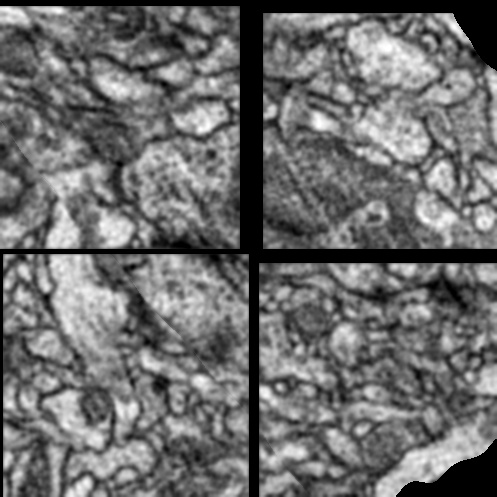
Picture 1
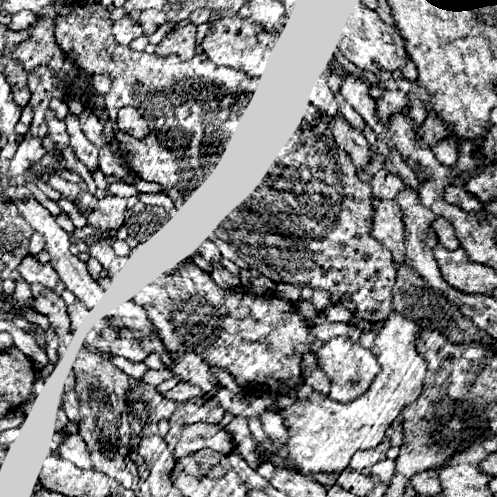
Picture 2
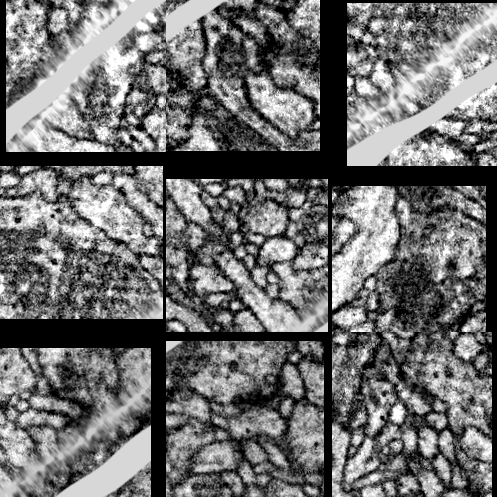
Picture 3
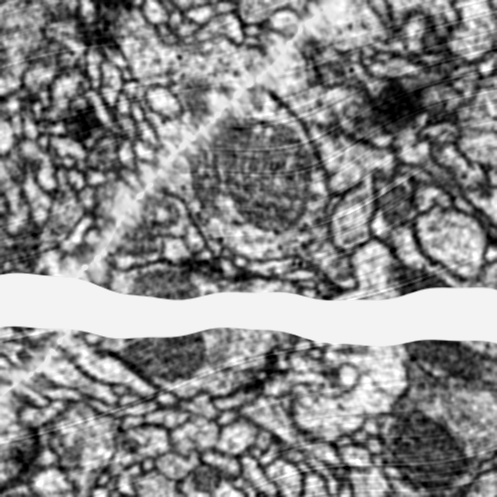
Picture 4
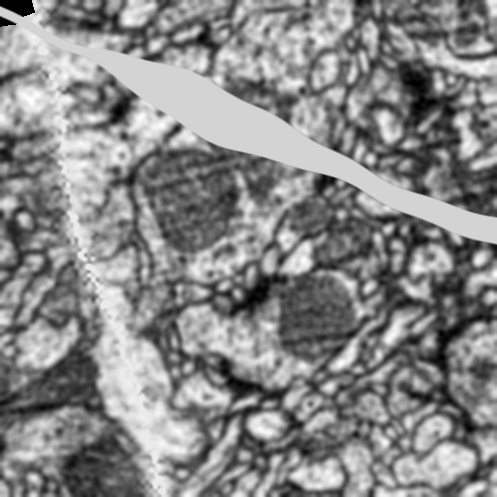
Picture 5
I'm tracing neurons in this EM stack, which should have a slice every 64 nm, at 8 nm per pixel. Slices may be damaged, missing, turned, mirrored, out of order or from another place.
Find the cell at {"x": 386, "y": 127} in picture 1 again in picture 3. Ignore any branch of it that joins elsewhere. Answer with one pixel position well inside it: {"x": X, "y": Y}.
{"x": 102, "y": 206}

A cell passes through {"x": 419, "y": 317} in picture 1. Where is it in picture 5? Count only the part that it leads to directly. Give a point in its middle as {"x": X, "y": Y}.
{"x": 370, "y": 37}

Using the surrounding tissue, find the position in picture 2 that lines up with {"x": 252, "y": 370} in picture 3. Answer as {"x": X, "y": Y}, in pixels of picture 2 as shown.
{"x": 276, "y": 358}

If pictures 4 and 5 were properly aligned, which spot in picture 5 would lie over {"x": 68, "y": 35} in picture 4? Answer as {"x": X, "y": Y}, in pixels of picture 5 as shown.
{"x": 399, "y": 4}

